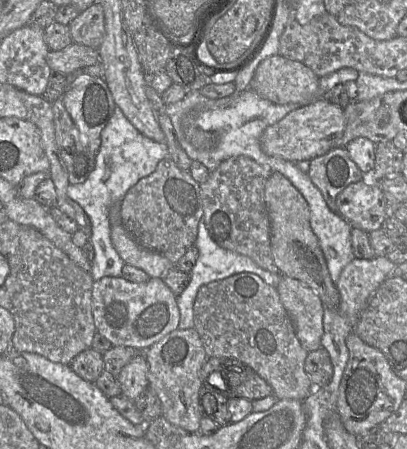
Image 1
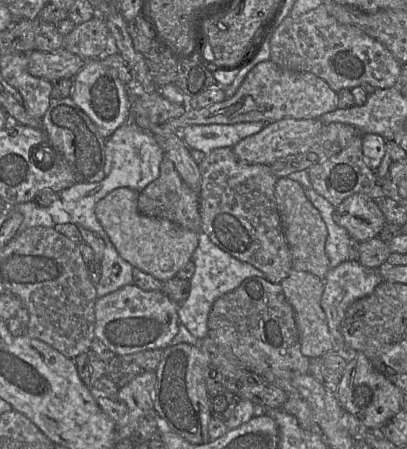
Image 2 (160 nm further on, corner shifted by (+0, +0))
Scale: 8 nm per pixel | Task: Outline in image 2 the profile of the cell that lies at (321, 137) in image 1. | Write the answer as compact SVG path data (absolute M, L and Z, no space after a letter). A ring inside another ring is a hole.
M284 118L267 123L261 131L234 145L232 151L241 162L271 165L279 159L307 150L323 126L319 119Z

